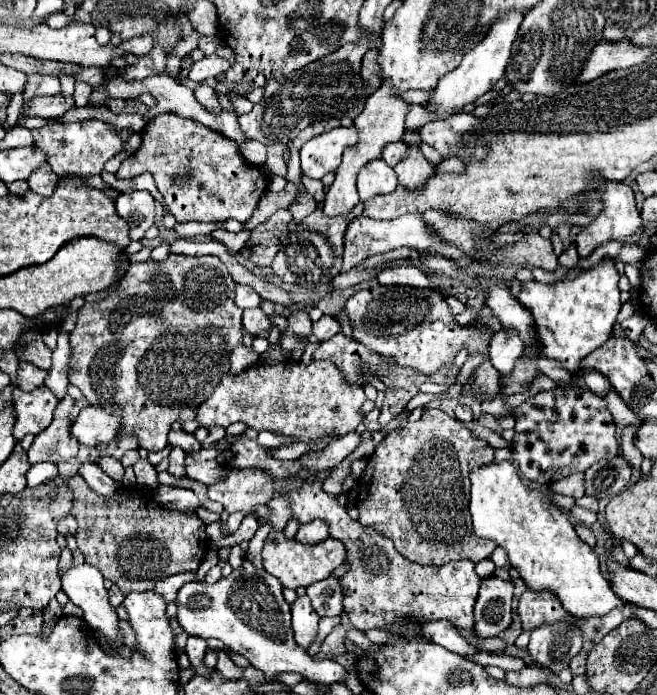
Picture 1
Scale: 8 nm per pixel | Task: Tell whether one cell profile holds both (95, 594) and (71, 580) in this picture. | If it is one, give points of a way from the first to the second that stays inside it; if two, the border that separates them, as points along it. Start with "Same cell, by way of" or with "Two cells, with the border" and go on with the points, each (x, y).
Same cell, by way of (89, 595)

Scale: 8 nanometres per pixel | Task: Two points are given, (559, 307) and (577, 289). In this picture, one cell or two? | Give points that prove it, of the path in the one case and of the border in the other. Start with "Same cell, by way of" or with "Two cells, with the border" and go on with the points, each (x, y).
Same cell, by way of (570, 297)

